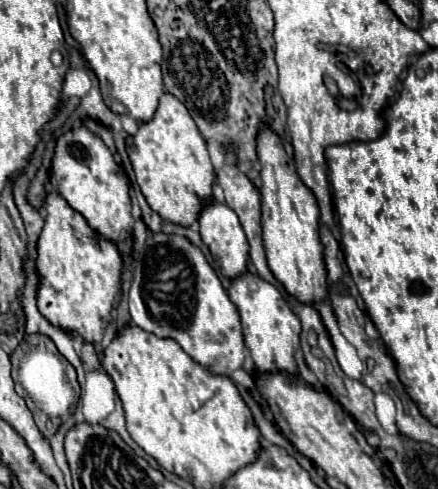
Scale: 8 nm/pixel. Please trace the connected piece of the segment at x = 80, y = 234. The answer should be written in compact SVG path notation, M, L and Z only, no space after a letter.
M57 192L47 194L43 198L45 206L45 224L37 240L37 274L39 274L39 284L37 284L37 308L39 312L49 320L55 322L55 326L61 326L65 330L77 330L83 340L97 344L103 340L105 326L109 324L109 314L113 310L113 302L119 294L119 282L121 282L121 254L117 252L117 246L111 240L101 238L89 224L87 220L73 210L65 198Z

